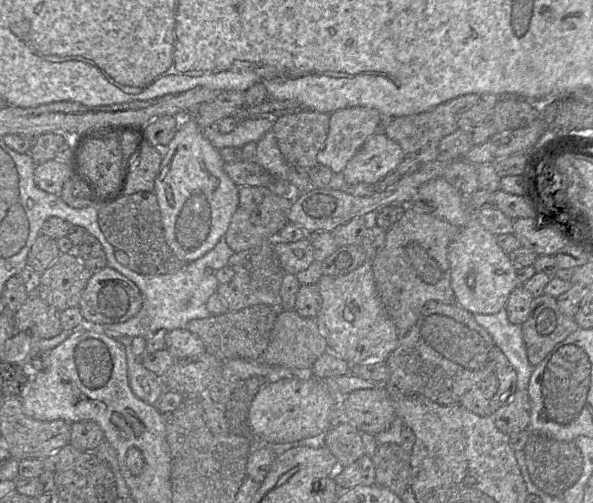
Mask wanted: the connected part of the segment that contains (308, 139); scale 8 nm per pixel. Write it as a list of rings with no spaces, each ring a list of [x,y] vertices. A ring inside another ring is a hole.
[[[301,110],[274,118],[272,130],[278,147],[289,165],[310,169],[318,164],[317,155],[324,147],[329,130],[330,114]]]

